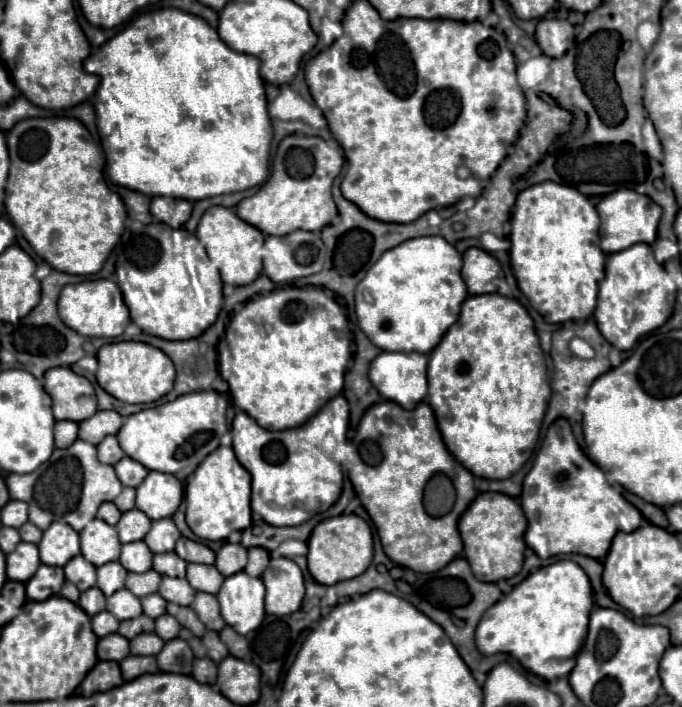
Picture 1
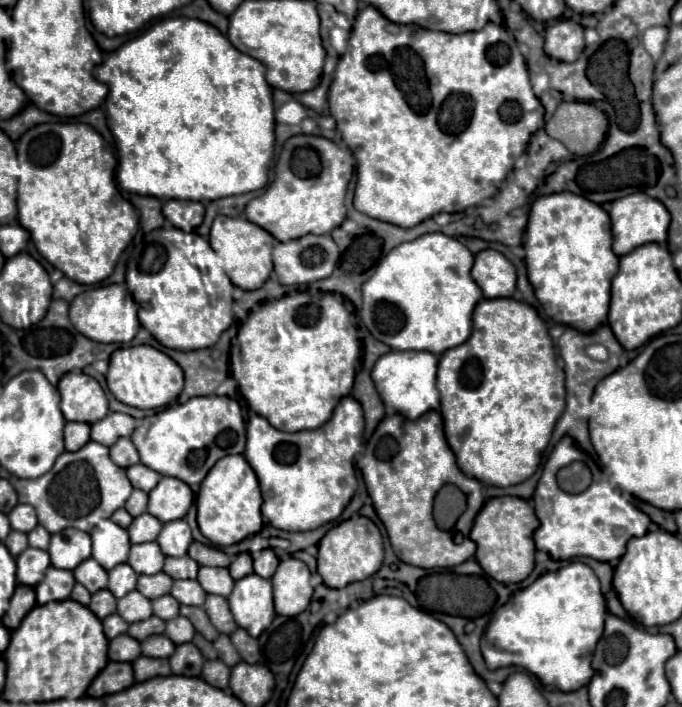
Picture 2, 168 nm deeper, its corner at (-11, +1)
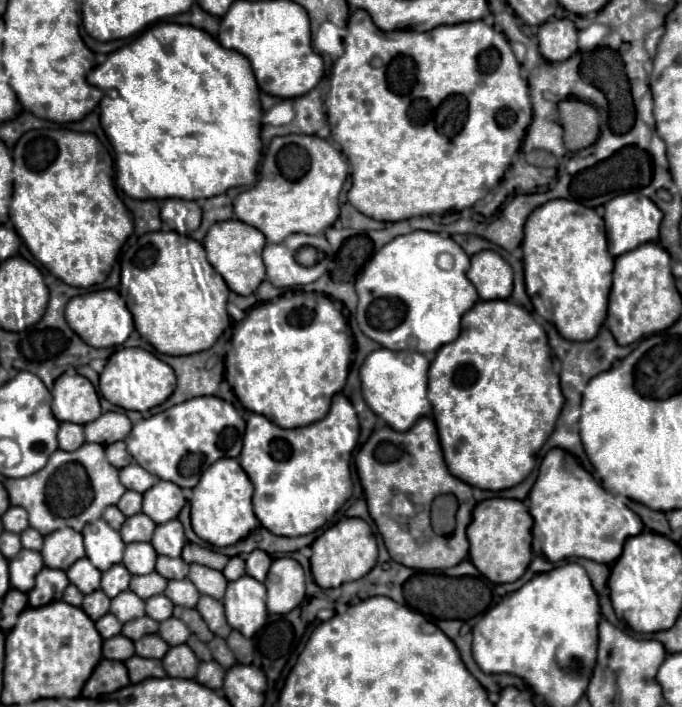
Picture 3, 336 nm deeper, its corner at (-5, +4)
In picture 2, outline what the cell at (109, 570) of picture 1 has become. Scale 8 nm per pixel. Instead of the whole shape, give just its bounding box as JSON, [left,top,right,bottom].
[108,564,138,598]

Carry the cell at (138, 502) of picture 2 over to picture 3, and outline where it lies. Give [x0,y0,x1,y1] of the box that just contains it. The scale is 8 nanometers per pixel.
[118,491,142,517]

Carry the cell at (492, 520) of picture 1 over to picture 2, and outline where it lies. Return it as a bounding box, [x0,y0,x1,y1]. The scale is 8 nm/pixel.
[470,496,540,584]

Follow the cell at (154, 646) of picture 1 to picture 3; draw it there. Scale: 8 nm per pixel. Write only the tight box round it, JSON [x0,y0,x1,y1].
[136,635,168,659]

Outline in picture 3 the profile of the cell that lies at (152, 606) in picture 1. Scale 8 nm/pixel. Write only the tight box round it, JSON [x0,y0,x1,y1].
[146,595,174,621]

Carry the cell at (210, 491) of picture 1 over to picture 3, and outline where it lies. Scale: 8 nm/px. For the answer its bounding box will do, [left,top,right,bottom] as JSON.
[192,459,258,547]

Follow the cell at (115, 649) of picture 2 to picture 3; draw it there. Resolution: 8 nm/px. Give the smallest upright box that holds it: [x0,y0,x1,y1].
[102,635,134,661]

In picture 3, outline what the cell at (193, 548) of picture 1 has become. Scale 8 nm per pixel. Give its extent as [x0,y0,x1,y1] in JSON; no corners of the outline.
[182,543,228,571]

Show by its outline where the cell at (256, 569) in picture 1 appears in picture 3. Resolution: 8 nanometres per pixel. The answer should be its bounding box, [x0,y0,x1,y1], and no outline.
[246,549,270,581]

